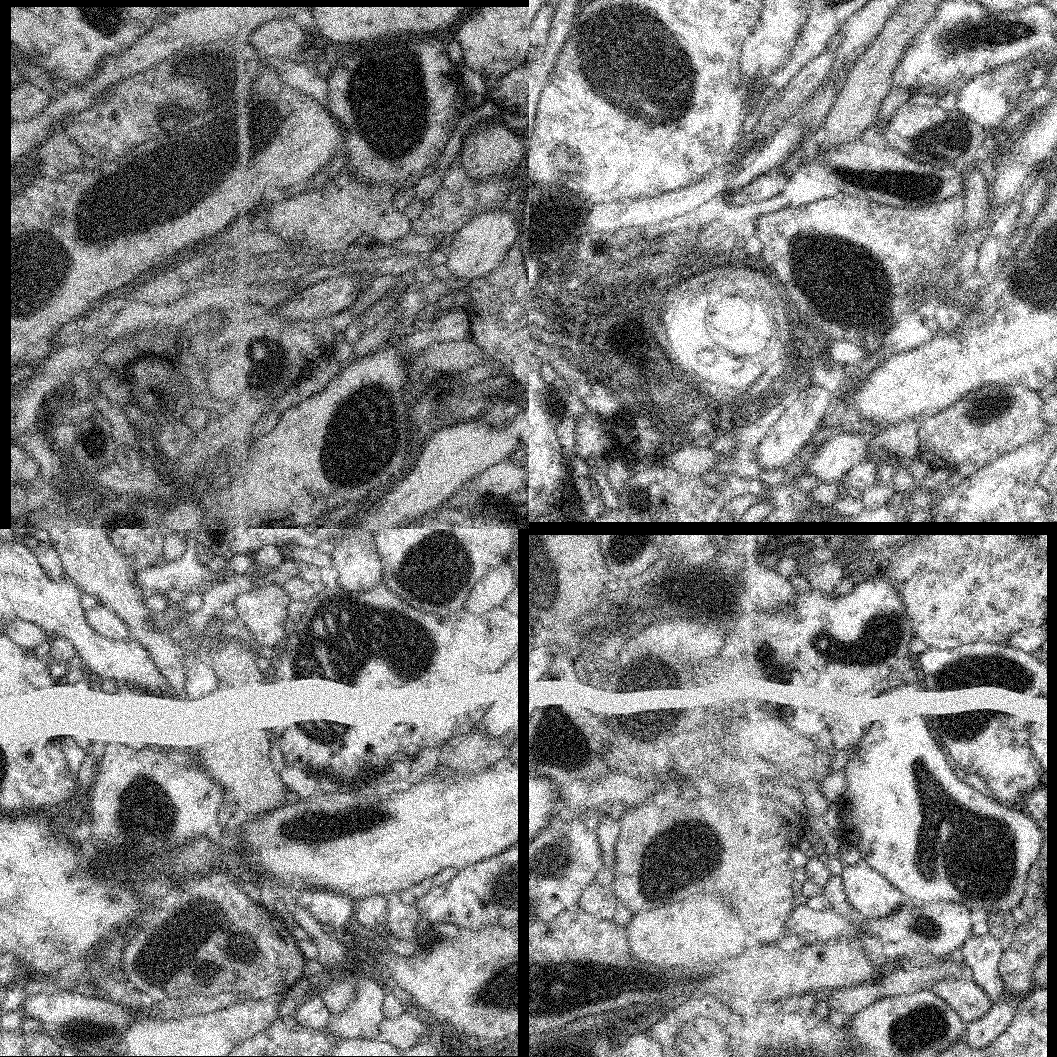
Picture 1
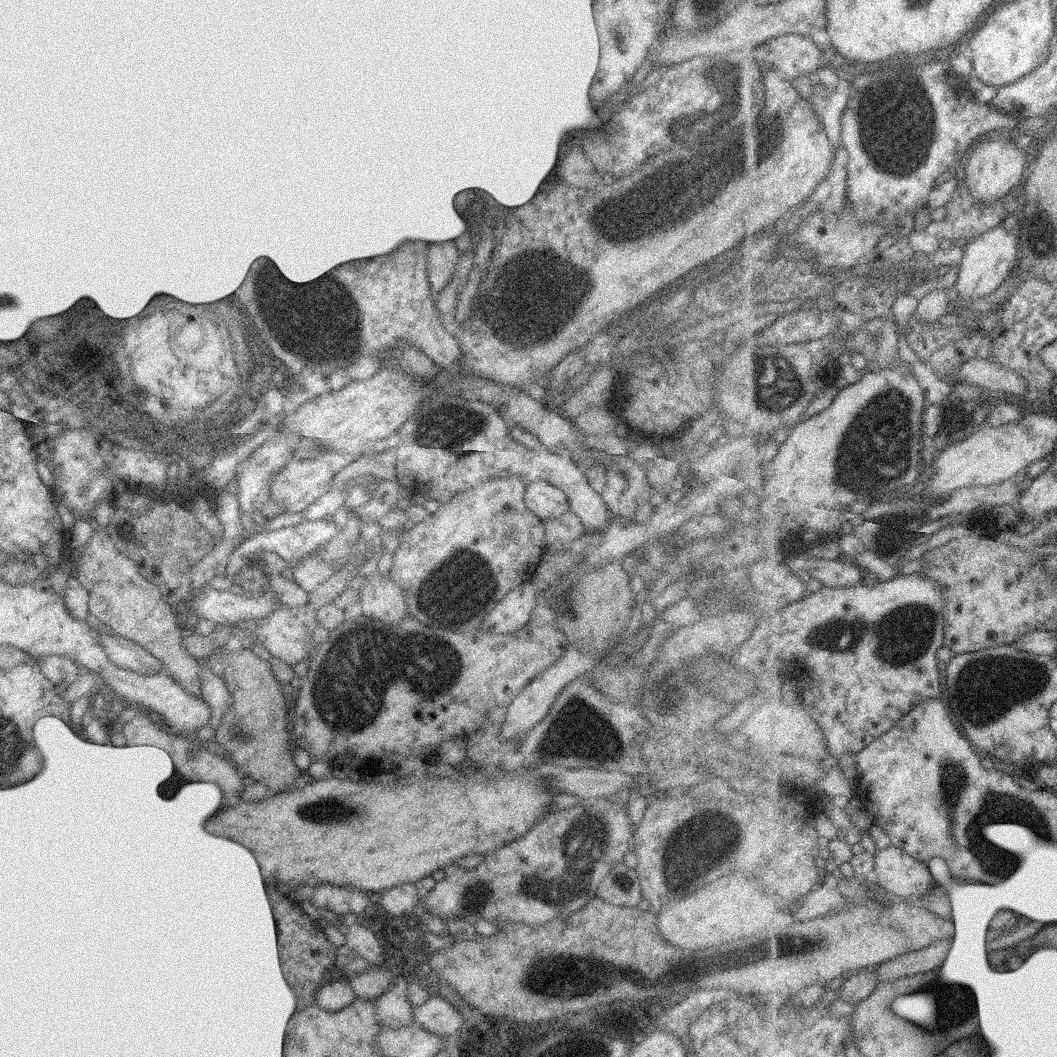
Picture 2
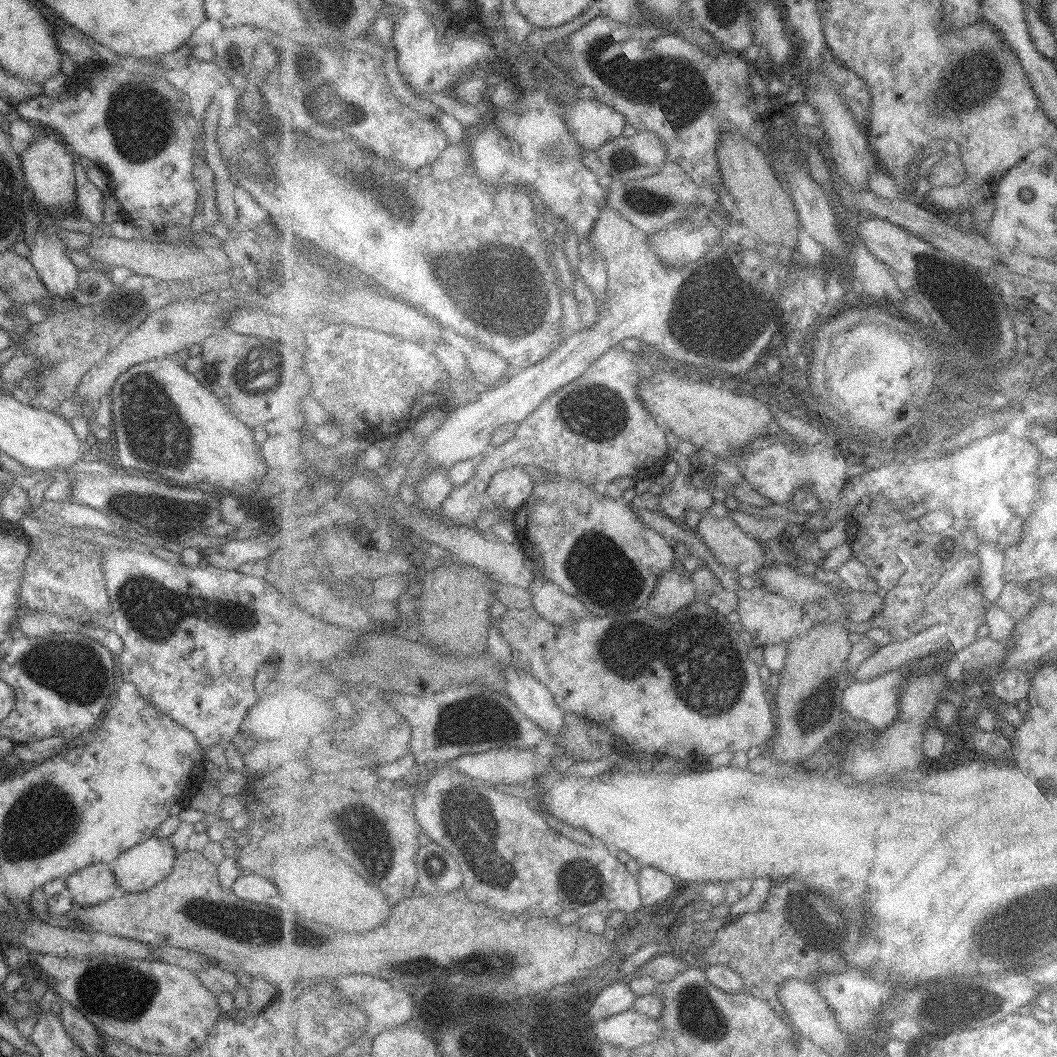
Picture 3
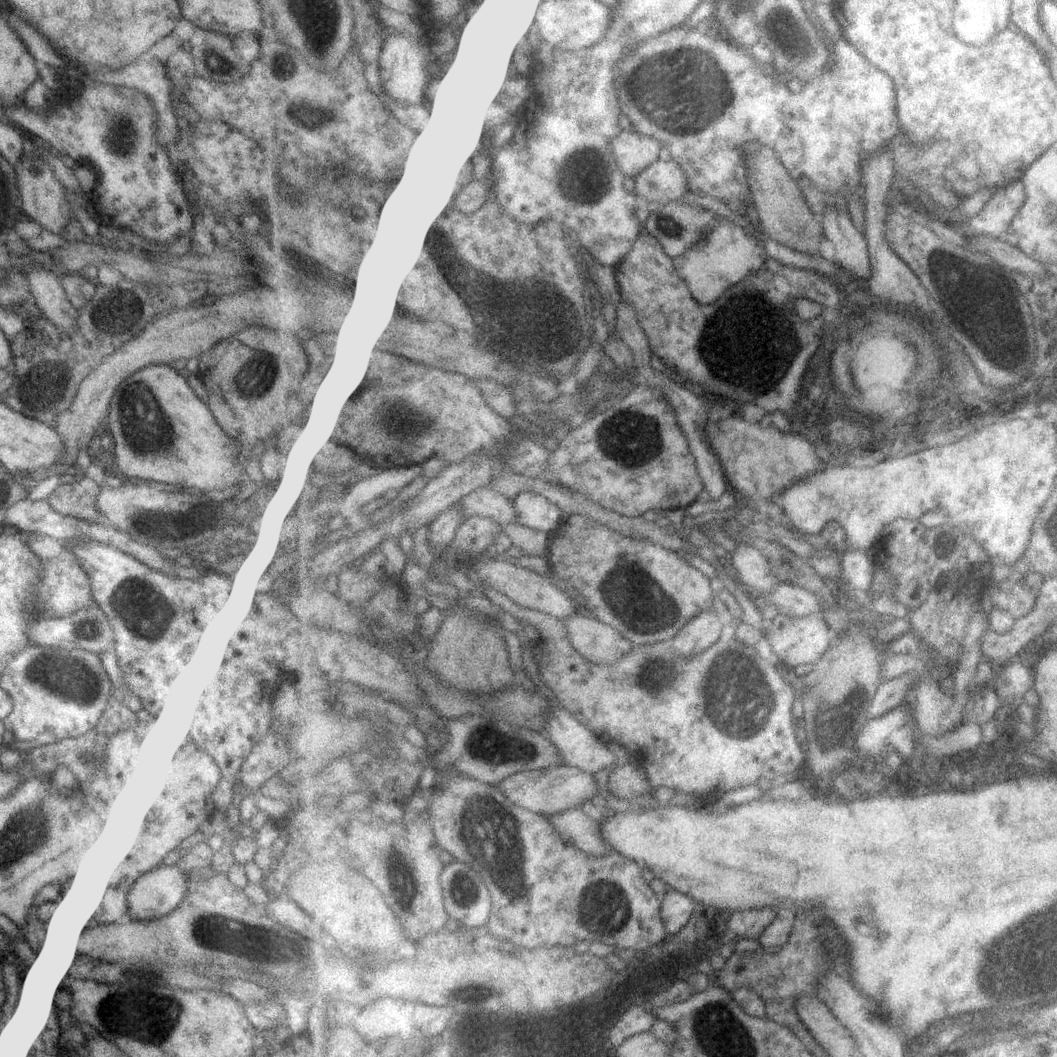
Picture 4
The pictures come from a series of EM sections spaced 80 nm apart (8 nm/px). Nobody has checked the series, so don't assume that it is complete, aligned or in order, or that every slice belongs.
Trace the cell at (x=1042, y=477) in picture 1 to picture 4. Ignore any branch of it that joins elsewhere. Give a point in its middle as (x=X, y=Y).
(x=536, y=511)

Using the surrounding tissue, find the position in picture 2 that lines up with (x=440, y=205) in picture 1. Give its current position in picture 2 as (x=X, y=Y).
(x=947, y=216)

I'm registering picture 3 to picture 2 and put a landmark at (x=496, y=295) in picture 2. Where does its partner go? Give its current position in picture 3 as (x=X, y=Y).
(x=540, y=282)

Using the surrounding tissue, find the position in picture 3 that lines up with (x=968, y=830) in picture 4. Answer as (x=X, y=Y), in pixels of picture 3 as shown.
(x=943, y=807)

